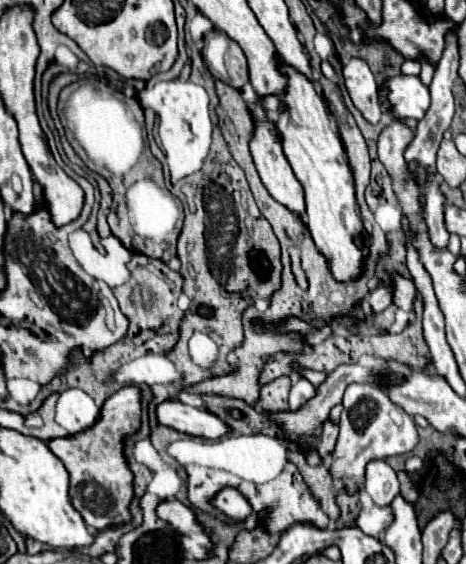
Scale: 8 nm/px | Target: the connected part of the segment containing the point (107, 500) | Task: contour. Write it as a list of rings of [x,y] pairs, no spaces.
[[[123,387],[111,395],[99,413],[99,419],[87,431],[57,437],[47,441],[51,453],[55,453],[69,473],[69,499],[83,521],[93,529],[107,525],[121,525],[129,521],[129,501],[133,497],[133,475],[123,457],[123,437],[135,433],[141,423],[139,389]]]

